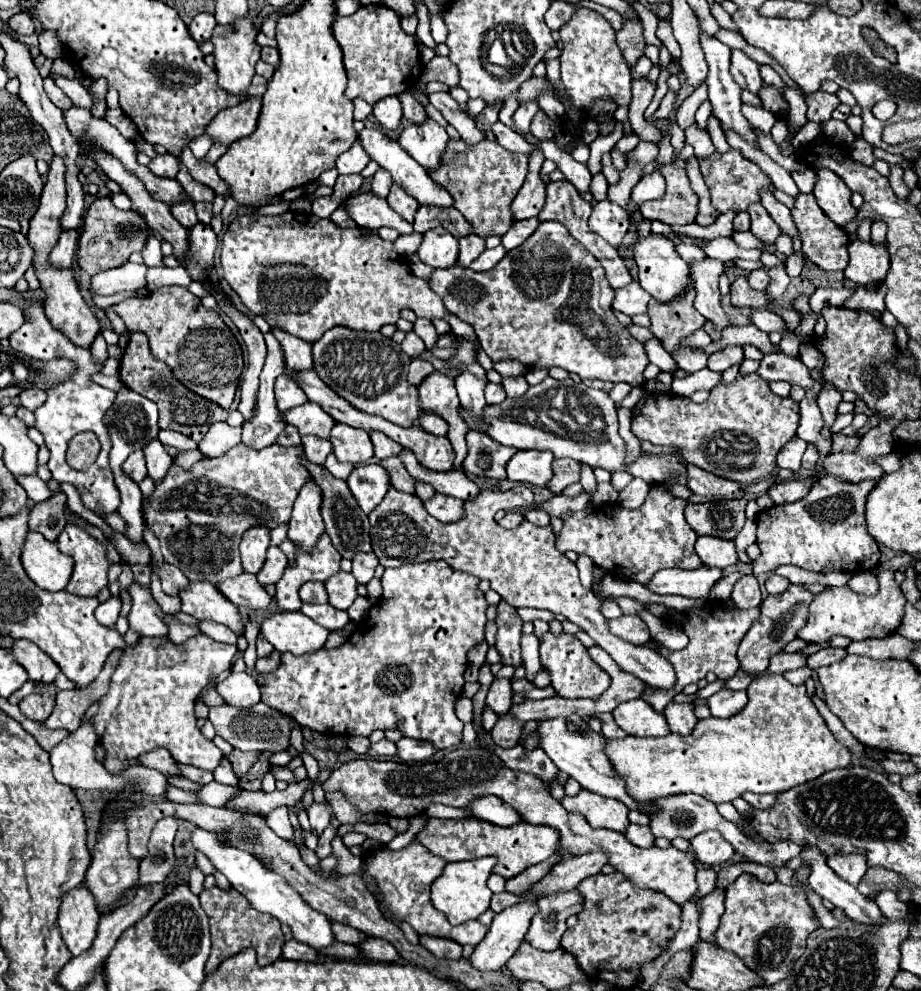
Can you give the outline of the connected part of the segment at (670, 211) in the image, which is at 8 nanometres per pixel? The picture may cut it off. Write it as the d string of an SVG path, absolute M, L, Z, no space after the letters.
M673 162L661 166L659 170L665 178L665 194L657 200L641 204L641 214L649 220L659 220L669 226L683 226L695 222L699 198L689 186L687 172Z

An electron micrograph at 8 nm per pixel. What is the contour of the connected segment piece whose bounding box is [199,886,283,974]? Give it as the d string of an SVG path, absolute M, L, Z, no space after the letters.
M213 888L213 890L203 890L201 892L201 896L199 896L199 900L201 900L201 908L207 912L207 916L209 916L209 926L211 926L211 956L209 956L209 960L207 960L207 964L205 964L205 974L211 974L211 972L215 972L215 968L223 962L223 960L227 960L227 958L231 958L231 956L235 956L235 954L239 954L239 952L243 952L243 950L247 950L247 948L253 948L255 952L257 952L257 964L259 966L267 966L267 964L271 964L271 962L275 962L275 960L279 960L281 958L281 946L283 946L283 932L281 932L281 924L279 924L279 920L275 920L273 916L267 916L267 914L261 914L261 912L255 912L249 904L247 904L247 900L243 900L243 896L239 896L235 890L221 890L221 888Z

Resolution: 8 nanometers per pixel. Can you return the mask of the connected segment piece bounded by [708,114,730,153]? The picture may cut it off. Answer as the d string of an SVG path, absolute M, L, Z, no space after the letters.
M713 114L709 118L708 134L710 135L716 151L725 153L730 149L725 135L723 134L720 122Z

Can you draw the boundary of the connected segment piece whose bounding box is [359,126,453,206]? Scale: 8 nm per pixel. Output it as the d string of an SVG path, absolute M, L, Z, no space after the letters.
M365 126L365 128L359 132L359 142L361 142L363 150L367 152L367 156L369 156L373 162L377 162L383 170L387 170L387 172L393 176L393 180L395 180L407 194L411 194L419 204L453 206L451 196L447 196L447 192L443 192L443 188L439 188L439 184L435 184L435 182L431 180L431 176L427 176L425 168L423 168L419 162L415 162L415 160L399 146L397 140L393 140L393 138L389 138L385 132L381 132L381 128L367 128L367 126Z

